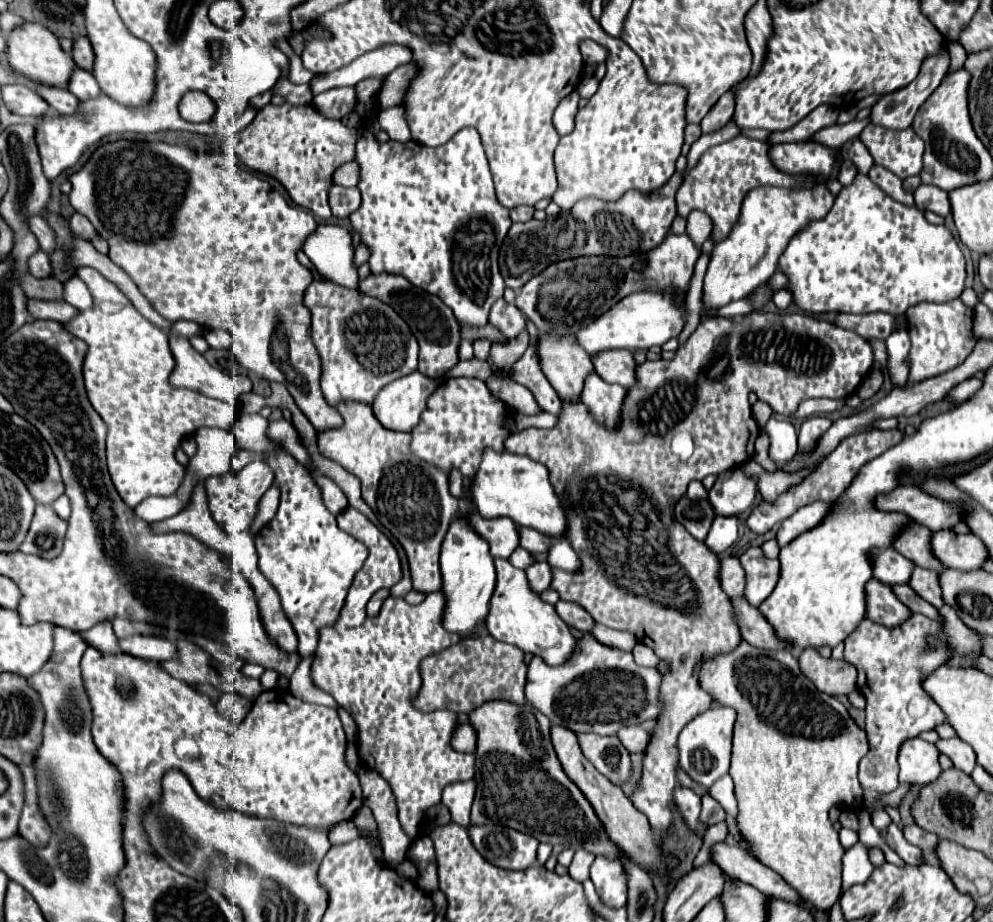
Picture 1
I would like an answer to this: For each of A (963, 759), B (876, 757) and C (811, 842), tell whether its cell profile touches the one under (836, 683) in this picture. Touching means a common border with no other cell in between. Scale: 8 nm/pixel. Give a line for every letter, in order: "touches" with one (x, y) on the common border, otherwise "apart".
A: apart
B: touches (856, 670)
C: touches (812, 681)

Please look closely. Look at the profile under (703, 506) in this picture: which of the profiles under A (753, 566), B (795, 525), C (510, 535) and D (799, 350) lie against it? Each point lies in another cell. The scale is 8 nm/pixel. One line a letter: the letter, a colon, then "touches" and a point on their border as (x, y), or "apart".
A: apart
B: apart
C: apart
D: touches (682, 523)

